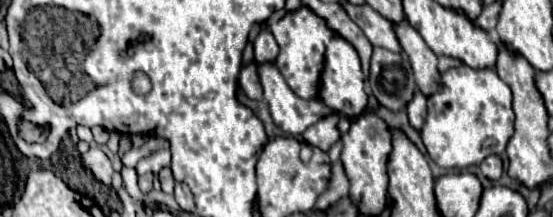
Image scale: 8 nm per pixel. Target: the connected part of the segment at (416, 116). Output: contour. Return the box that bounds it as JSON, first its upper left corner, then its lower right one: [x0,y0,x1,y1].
[408,92,428,130]

